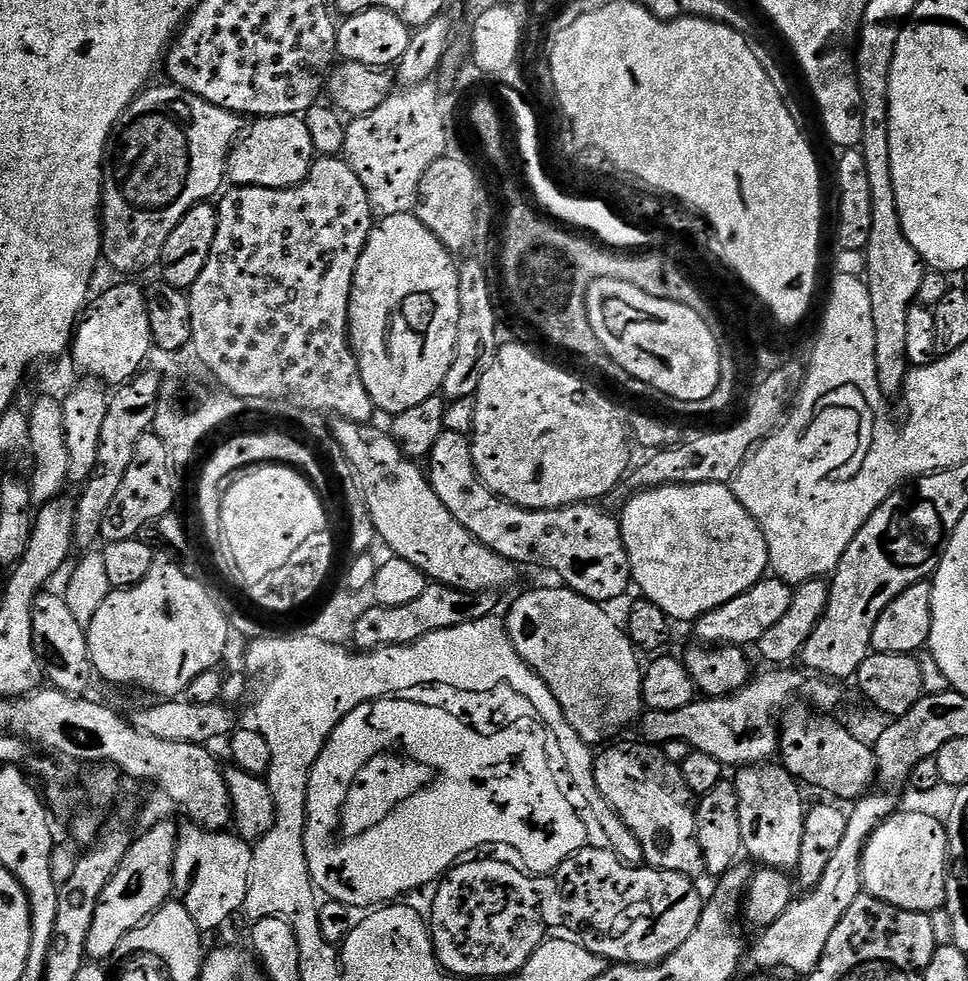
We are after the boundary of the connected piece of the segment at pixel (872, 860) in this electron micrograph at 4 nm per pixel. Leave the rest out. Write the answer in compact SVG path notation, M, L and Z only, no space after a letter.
M898 810L874 830L862 854L864 892L887 904L929 914L946 904L948 829L945 821L928 812Z

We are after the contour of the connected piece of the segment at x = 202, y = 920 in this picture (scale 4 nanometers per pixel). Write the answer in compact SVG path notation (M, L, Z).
M186 822L179 827L173 889L202 932L214 930L243 909L253 864L251 843L232 832L207 831Z

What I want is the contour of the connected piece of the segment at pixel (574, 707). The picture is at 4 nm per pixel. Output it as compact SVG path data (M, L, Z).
M567 586L560 588L536 588L533 592L524 592L512 604L512 609L506 615L508 636L512 645L518 650L520 657L528 667L535 670L546 682L550 694L558 702L566 722L589 746L604 746L609 743L628 723L635 721L644 708L642 694L641 657L627 631L620 628L607 616L605 609L593 600L587 600Z

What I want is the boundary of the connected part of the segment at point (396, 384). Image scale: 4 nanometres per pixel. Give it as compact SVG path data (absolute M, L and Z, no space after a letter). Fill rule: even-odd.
M398 214L377 219L372 226L372 233L368 235L366 246L358 258L358 266L354 270L352 283L352 297L348 307L348 338L352 345L352 352L356 355L358 370L362 378L362 386L366 386L366 394L370 394L373 409L388 412L389 417L402 414L402 410L410 410L413 406L426 402L426 398L437 395L446 382L446 374L450 370L450 362L454 362L454 346L458 342L458 282L460 274L458 264L455 264L453 253L444 248L442 242L419 221L413 214Z

